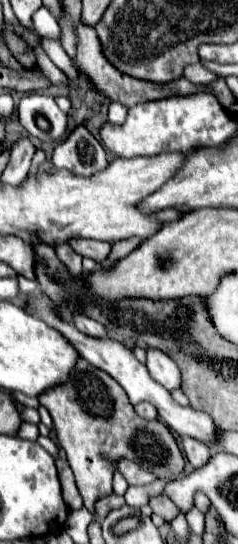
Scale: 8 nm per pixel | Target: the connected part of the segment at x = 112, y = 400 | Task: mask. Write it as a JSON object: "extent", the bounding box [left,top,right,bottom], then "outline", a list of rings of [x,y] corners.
{"extent":[38,358,184,512],"outline":[[[80,358],[76,362],[66,384],[42,392],[38,400],[44,408],[48,408],[54,420],[58,444],[66,452],[78,490],[84,498],[84,506],[90,512],[94,512],[94,500],[113,493],[114,462],[120,458],[140,464],[158,478],[182,474],[184,456],[170,430],[160,420],[148,422],[136,416],[126,392],[112,380],[112,376],[92,364],[86,364],[86,360]]]}

